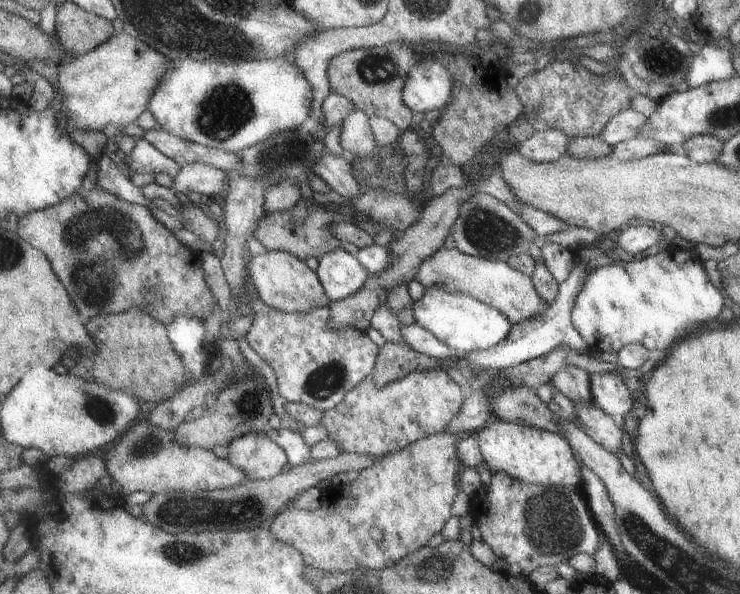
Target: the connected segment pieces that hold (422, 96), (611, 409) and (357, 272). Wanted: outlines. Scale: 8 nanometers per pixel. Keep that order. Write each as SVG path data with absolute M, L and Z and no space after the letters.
M427 60L413 70L405 90L405 100L413 112L427 114L447 108L447 104L451 102L453 88L453 74L441 62Z
M603 372L603 374L593 374L591 380L593 380L591 386L595 392L593 404L597 408L605 410L611 416L617 416L617 414L627 416L633 410L635 398L631 396L631 390L625 386L623 378Z
M345 246L329 252L319 260L319 278L333 302L341 302L357 294L371 278L369 268L359 260L359 256L345 250Z

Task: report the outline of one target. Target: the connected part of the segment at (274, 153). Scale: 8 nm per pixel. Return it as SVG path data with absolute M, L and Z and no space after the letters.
M307 120L301 128L293 128L293 130L285 130L285 132L277 132L275 136L263 140L261 144L255 144L253 148L247 148L245 152L241 152L241 160L243 160L243 170L229 170L229 188L227 192L221 196L221 208L223 208L223 218L227 224L227 240L223 244L223 268L227 272L227 280L229 280L229 288L231 294L235 294L237 298L245 300L245 268L247 268L247 256L245 256L245 248L247 242L257 234L261 220L265 218L265 204L267 204L267 192L271 188L283 186L285 182L291 182L295 186L301 186L303 182L309 182L309 174L317 174L315 166L323 160L323 156L329 154L327 144L319 138L321 126L315 120Z

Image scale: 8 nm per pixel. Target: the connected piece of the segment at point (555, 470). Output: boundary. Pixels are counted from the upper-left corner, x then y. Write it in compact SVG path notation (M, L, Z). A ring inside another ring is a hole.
M491 420L483 430L479 430L479 446L491 472L507 472L515 480L523 480L527 484L575 486L583 478L583 462L563 434L503 420Z

